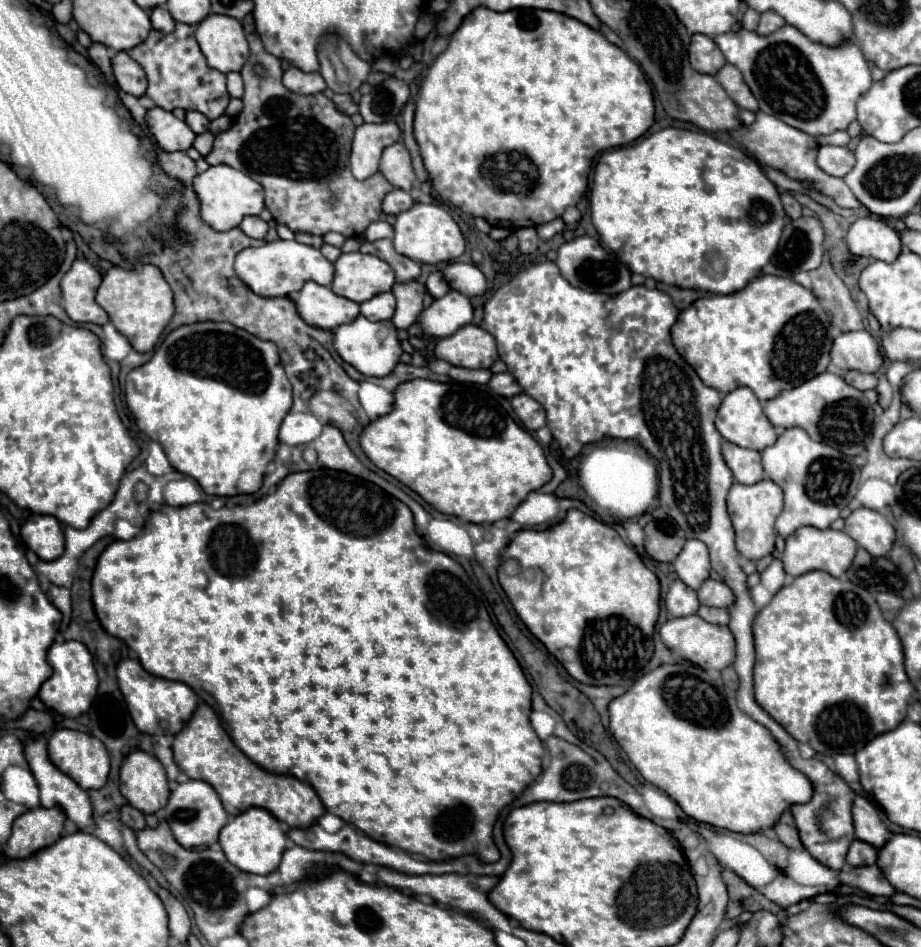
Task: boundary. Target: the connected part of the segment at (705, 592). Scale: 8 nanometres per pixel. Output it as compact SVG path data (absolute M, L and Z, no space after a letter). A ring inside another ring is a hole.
M707 578L701 588L697 590L699 602L703 606L717 606L717 608L729 608L735 602L735 596L731 592L731 588L727 588L727 584Z

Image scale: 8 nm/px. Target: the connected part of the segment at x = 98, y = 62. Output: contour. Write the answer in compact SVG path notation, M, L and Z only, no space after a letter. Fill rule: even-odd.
M91 44L89 58L103 72L103 76L111 76L111 50L107 50L103 44Z

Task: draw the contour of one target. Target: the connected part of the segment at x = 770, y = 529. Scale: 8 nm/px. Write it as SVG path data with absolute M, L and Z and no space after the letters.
M769 478L759 480L757 484L745 486L745 484L733 484L727 496L727 508L729 516L737 534L737 550L741 556L749 560L759 560L773 552L775 548L775 518L783 510L783 490L779 484L775 484Z

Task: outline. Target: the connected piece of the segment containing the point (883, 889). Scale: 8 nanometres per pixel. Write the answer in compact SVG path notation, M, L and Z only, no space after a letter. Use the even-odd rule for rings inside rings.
M843 866L839 870L841 884L849 884L853 888L859 888L871 896L891 896L895 888L885 880L881 870L877 866L863 866L863 868L851 868Z

